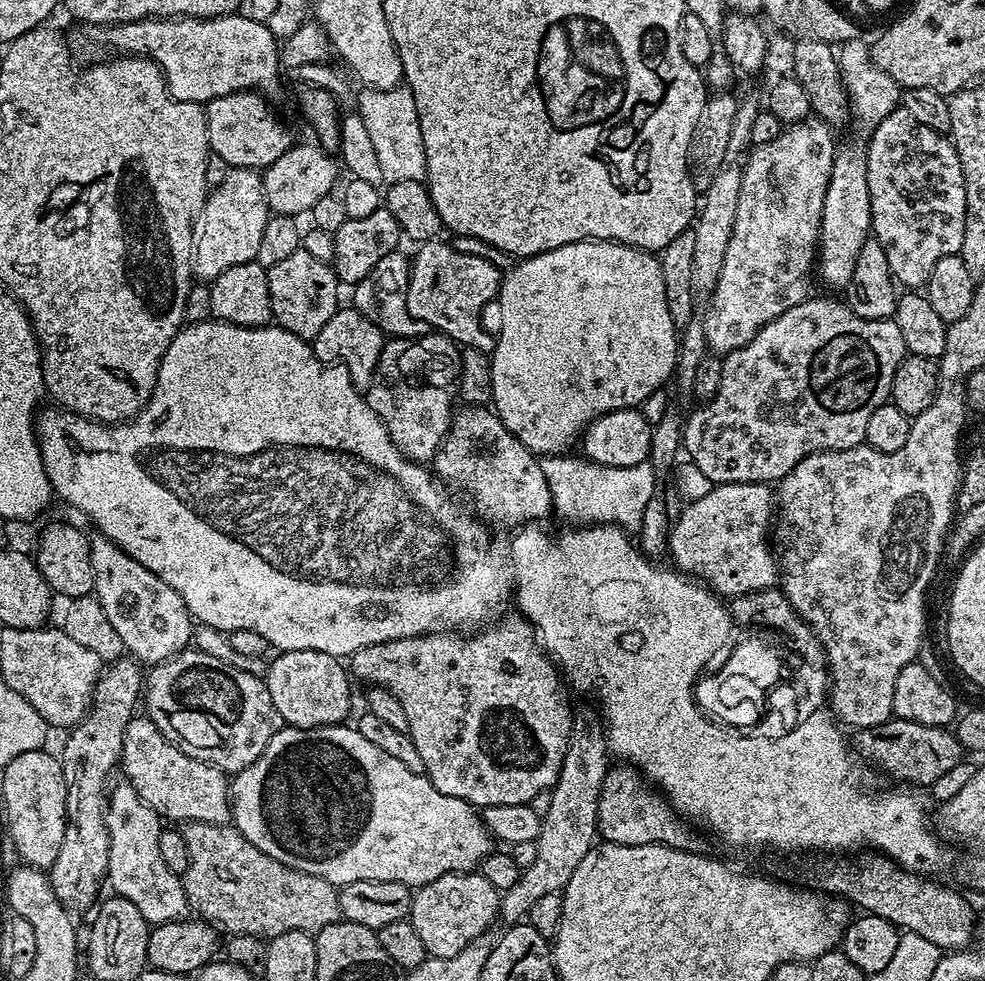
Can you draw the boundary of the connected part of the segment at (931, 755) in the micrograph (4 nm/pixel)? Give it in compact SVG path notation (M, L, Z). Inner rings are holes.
M893 718L878 726L861 728L855 735L854 748L861 761L881 768L886 775L896 779L893 781L904 786L930 786L938 782L938 778L942 778L942 774L947 774L953 766L958 766L966 756L966 749L958 742L955 731L947 727L922 726L918 722Z

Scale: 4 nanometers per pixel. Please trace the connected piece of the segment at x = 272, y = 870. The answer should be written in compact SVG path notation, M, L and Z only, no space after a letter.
M188 822L183 825L182 831L190 854L190 862L182 873L184 893L191 911L217 929L225 928L232 936L271 938L278 934L286 934L290 930L315 934L342 919L337 885L326 882L314 874L294 870L270 858L270 854L262 854L262 850L258 850L258 846L254 846L254 842L245 838L236 827L228 824Z

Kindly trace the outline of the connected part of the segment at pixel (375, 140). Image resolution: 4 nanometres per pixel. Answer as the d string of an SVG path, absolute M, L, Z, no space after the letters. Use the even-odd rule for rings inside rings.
M406 86L390 90L364 90L358 96L358 113L366 124L385 185L403 181L423 181L428 175L426 150L422 142L422 126L418 122L418 110L414 94Z

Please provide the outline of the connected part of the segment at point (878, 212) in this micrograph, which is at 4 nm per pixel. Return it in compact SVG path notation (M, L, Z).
M897 107L895 112L891 112L882 122L872 131L868 141L868 165L866 166L866 178L868 179L868 193L870 194L870 206L872 207L872 231L871 235L882 246L882 254L886 254L886 263L890 266L890 274L897 285L903 286L908 290L920 290L925 287L930 278L930 270L934 270L934 265L942 258L955 256L959 253L962 246L962 238L966 230L966 182L964 181L964 171L962 162L956 153L951 139L945 133L930 130L930 126L922 126L914 114L910 114L903 108Z

